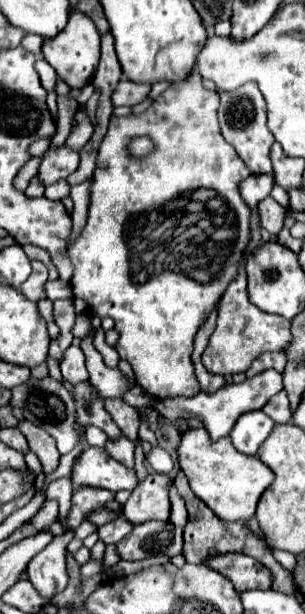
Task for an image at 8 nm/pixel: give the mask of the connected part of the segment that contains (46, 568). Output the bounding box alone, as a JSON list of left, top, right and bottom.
[27,529,74,598]

